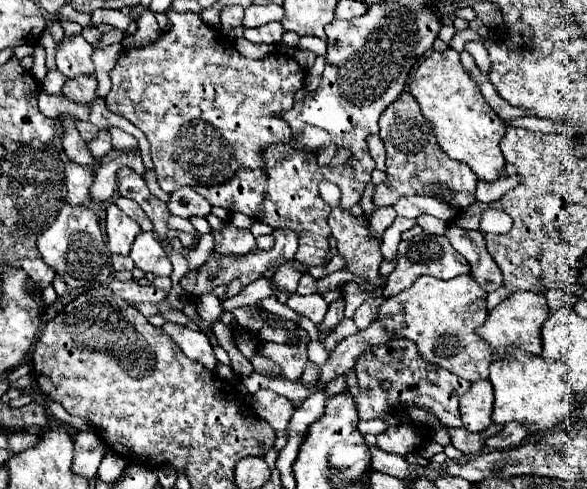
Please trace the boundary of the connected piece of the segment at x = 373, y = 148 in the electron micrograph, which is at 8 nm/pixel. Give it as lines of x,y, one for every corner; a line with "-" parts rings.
371,136
371,138
367,138
367,140
369,140
369,142
367,142
367,144
369,144
369,152
371,152
377,168
379,168
379,170
385,170
385,148
383,148
381,138
379,138
379,136

